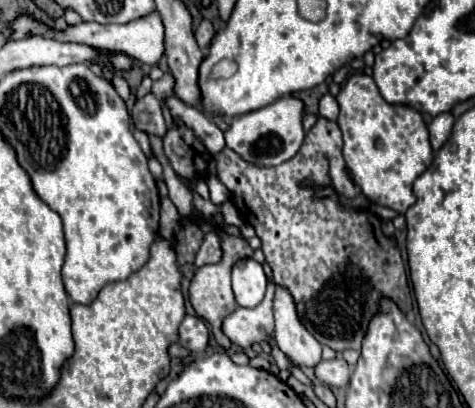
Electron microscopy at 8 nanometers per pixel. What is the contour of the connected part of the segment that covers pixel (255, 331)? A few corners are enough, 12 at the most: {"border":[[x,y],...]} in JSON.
{"border":[[273,290],[259,306],[237,306],[223,334],[249,350],[273,336]]}

